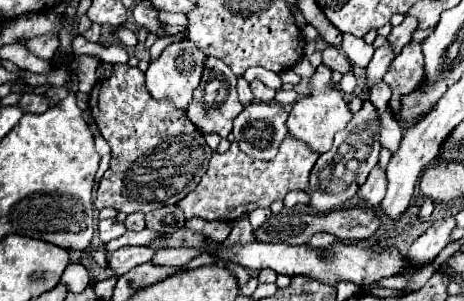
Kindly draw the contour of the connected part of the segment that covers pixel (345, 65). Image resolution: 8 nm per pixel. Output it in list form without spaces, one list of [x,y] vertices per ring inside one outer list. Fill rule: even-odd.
[[[326,47],[322,51],[322,63],[334,71],[340,71],[340,73],[348,73],[352,69],[352,63],[336,49],[336,47]]]

